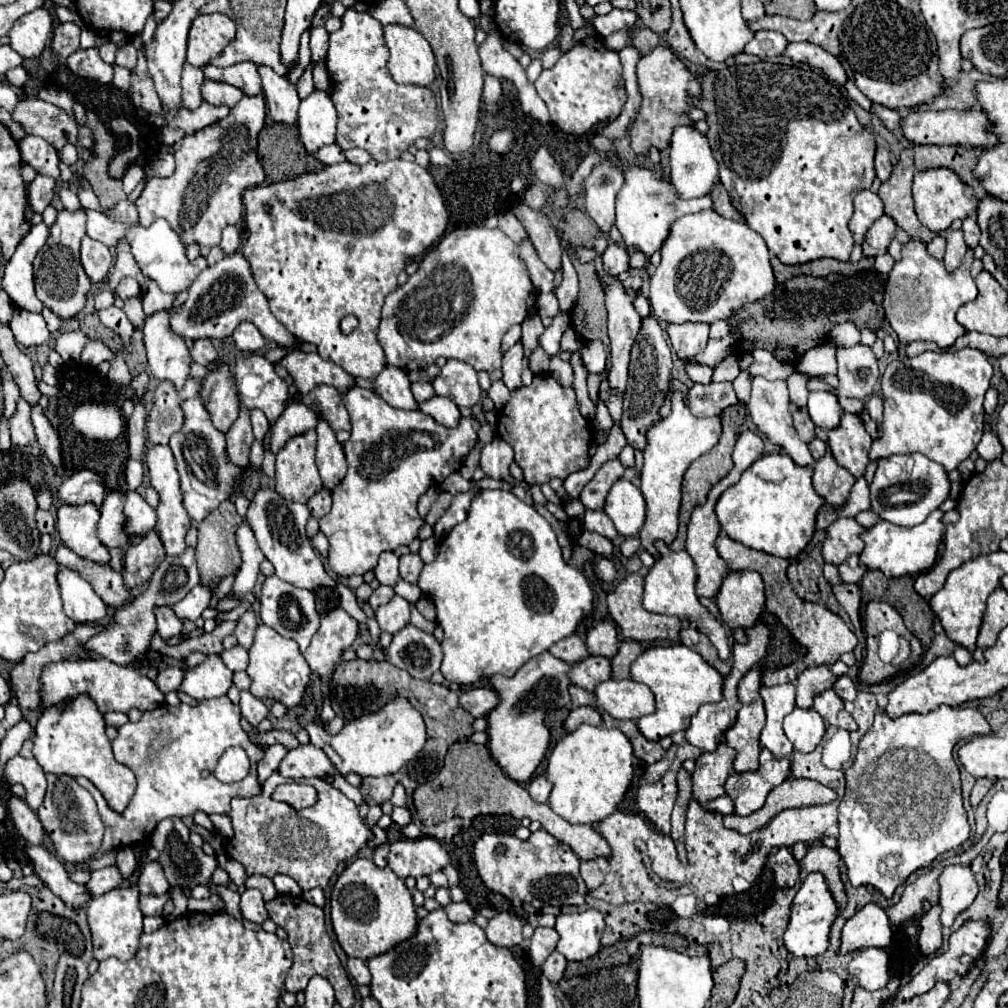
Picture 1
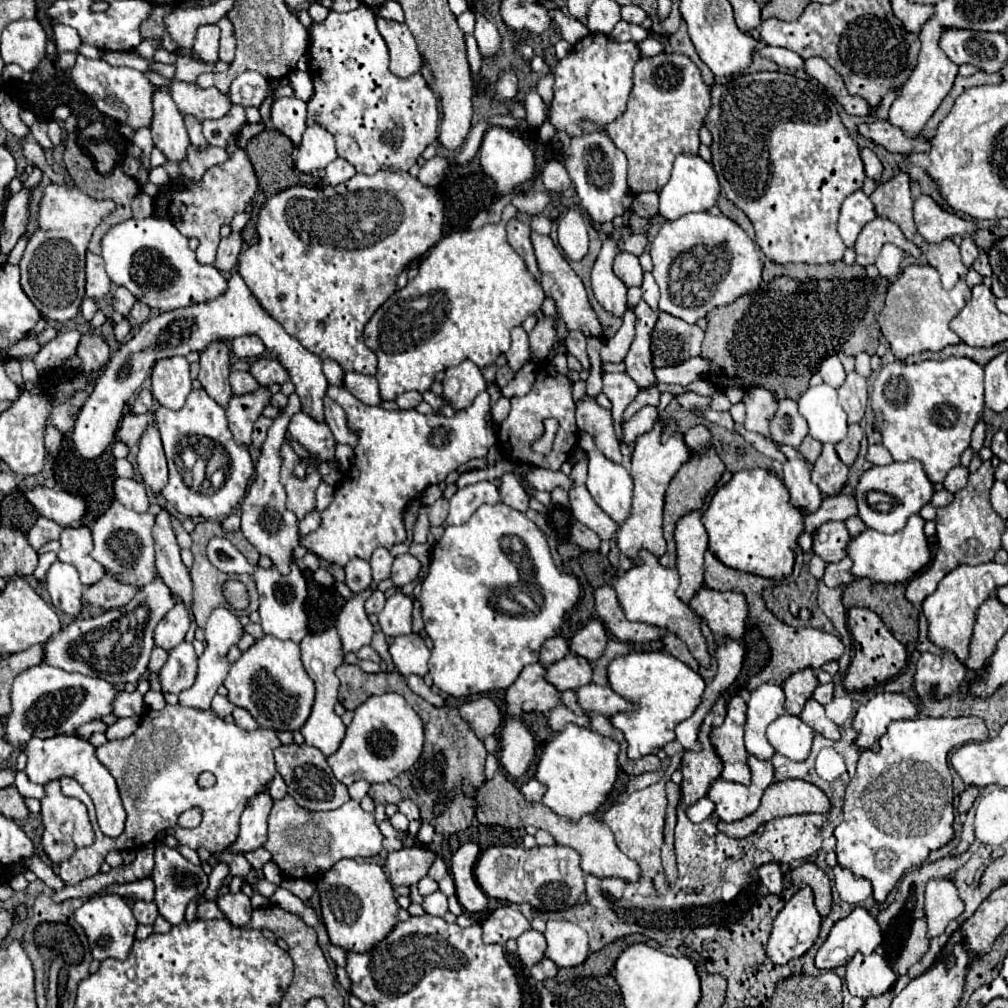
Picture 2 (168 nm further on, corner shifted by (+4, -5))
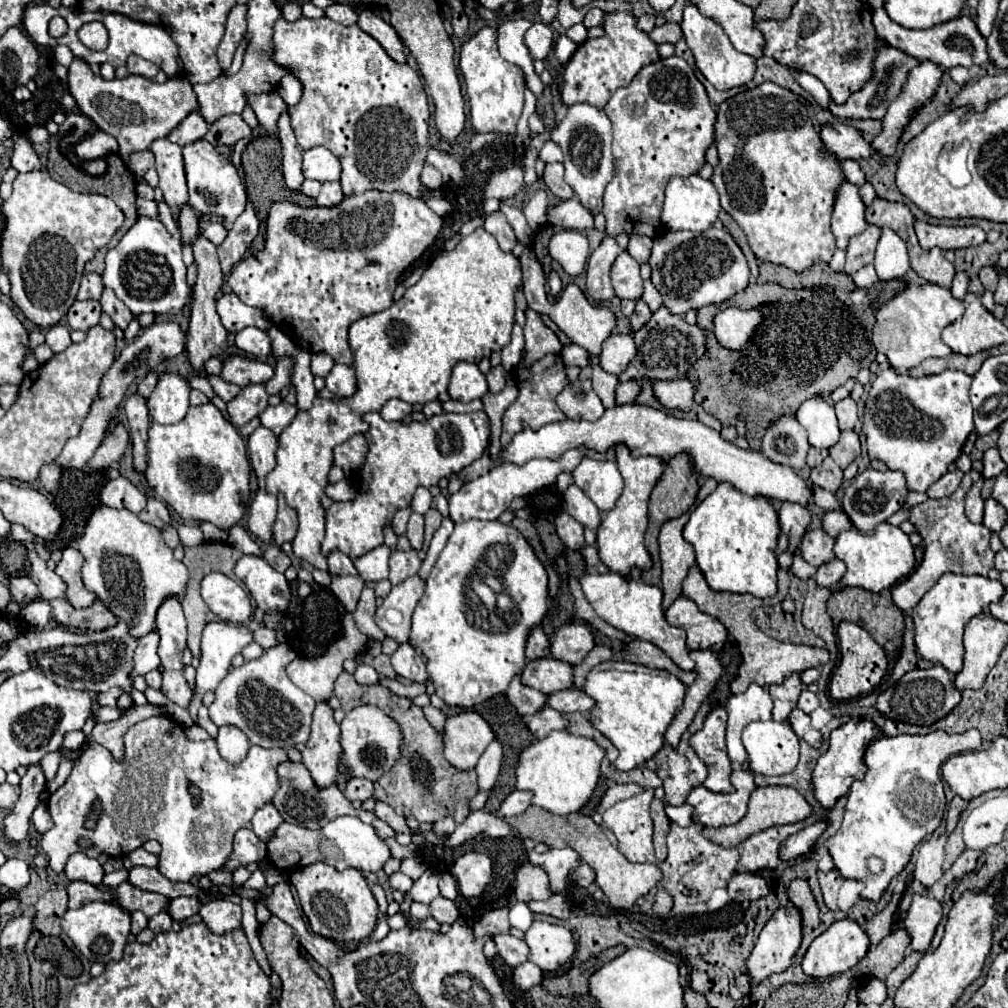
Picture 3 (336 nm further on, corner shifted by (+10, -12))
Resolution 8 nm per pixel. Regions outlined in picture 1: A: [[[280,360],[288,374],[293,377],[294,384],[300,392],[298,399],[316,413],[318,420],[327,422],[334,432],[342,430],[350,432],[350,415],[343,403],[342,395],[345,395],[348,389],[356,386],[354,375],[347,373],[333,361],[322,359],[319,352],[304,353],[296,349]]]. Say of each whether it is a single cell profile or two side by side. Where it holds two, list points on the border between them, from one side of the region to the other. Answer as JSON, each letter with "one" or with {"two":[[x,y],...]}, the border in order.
{"A":{"two":[[300,395],[320,383],[330,384],[341,395]]}}

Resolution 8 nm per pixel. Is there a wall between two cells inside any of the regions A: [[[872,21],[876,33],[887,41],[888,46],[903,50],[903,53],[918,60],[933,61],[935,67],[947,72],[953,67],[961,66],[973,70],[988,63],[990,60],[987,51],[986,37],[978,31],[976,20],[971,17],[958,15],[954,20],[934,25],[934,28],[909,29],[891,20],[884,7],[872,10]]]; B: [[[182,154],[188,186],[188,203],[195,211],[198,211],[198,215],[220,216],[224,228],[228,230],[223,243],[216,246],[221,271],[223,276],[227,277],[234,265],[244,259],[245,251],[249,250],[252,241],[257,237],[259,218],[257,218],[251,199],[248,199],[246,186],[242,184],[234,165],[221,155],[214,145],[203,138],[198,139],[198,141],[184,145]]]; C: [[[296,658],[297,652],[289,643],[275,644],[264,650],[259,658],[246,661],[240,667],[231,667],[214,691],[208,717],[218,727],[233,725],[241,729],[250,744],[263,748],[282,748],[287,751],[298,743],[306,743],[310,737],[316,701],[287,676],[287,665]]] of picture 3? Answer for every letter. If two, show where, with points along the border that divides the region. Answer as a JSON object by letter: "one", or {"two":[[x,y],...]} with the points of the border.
{"A":"one","B":{"two":[[247,197],[245,207],[234,219],[228,230]]},"C":"one"}

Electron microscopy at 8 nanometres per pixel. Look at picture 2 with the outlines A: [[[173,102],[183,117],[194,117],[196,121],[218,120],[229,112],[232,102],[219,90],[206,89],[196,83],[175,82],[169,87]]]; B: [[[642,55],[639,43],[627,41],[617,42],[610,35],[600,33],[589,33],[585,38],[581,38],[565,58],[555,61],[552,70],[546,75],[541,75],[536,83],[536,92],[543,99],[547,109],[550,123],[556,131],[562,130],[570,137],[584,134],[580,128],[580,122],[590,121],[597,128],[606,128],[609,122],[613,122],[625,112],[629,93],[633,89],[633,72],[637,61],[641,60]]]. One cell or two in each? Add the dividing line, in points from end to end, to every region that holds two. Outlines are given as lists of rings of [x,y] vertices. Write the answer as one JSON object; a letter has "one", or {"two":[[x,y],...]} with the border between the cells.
{"A":"one","B":{"two":[[551,70],[553,96],[547,110]]}}

